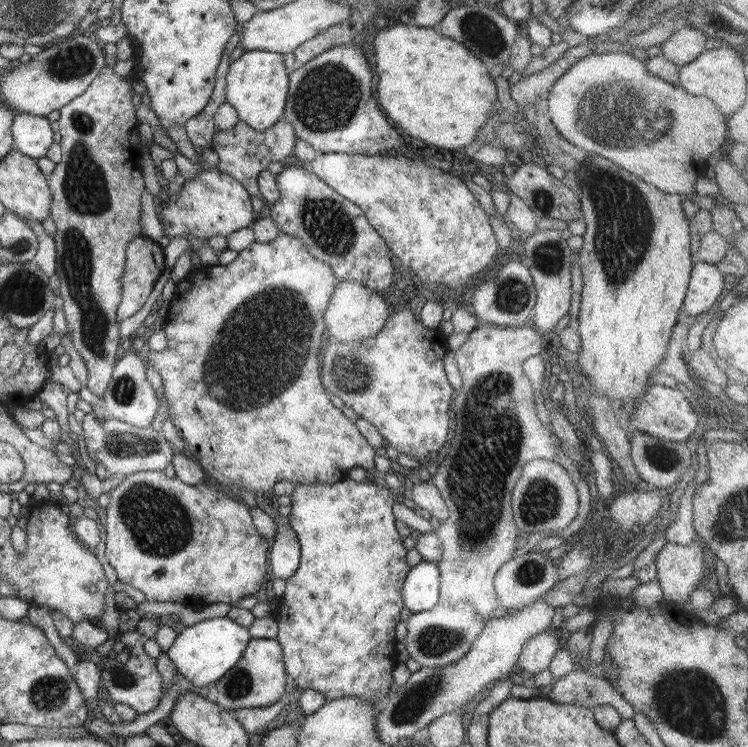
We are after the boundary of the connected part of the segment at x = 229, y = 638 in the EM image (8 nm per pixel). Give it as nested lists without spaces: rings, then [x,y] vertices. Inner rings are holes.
[[[213,617],[187,627],[177,627],[177,635],[166,651],[177,673],[189,680],[192,688],[215,684],[241,658],[250,636],[247,629],[228,617]]]

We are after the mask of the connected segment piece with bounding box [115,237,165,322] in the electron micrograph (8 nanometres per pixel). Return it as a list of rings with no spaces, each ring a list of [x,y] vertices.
[[[138,237],[127,244],[121,274],[121,300],[115,314],[117,322],[139,311],[163,270],[163,251],[157,243]]]

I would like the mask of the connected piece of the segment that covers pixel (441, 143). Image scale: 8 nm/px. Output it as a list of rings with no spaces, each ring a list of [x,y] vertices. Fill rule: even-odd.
[[[397,24],[392,28],[381,28],[373,38],[373,54],[375,54],[375,76],[379,98],[377,104],[387,112],[387,118],[395,122],[405,134],[417,138],[421,142],[432,144],[437,149],[449,151],[467,151],[477,138],[480,126],[487,120],[489,111],[497,103],[496,90],[489,68],[483,66],[479,58],[475,58],[463,45],[443,37],[436,28],[418,28],[414,25]]]

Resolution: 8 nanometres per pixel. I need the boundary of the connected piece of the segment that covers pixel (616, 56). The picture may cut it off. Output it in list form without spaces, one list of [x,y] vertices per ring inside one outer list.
[[[615,51],[611,53],[590,53],[583,58],[574,62],[549,89],[549,93],[545,97],[548,103],[548,113],[551,127],[556,129],[569,144],[573,144],[575,148],[581,148],[588,154],[599,155],[612,163],[637,176],[643,182],[655,186],[657,190],[670,195],[686,195],[694,194],[693,184],[697,176],[706,174],[705,159],[715,155],[715,152],[721,147],[725,147],[726,140],[726,116],[721,115],[721,112],[711,103],[705,96],[691,96],[687,94],[680,86],[673,86],[671,83],[664,81],[658,76],[653,76],[645,69],[645,65],[638,59],[635,59],[630,53]]]

